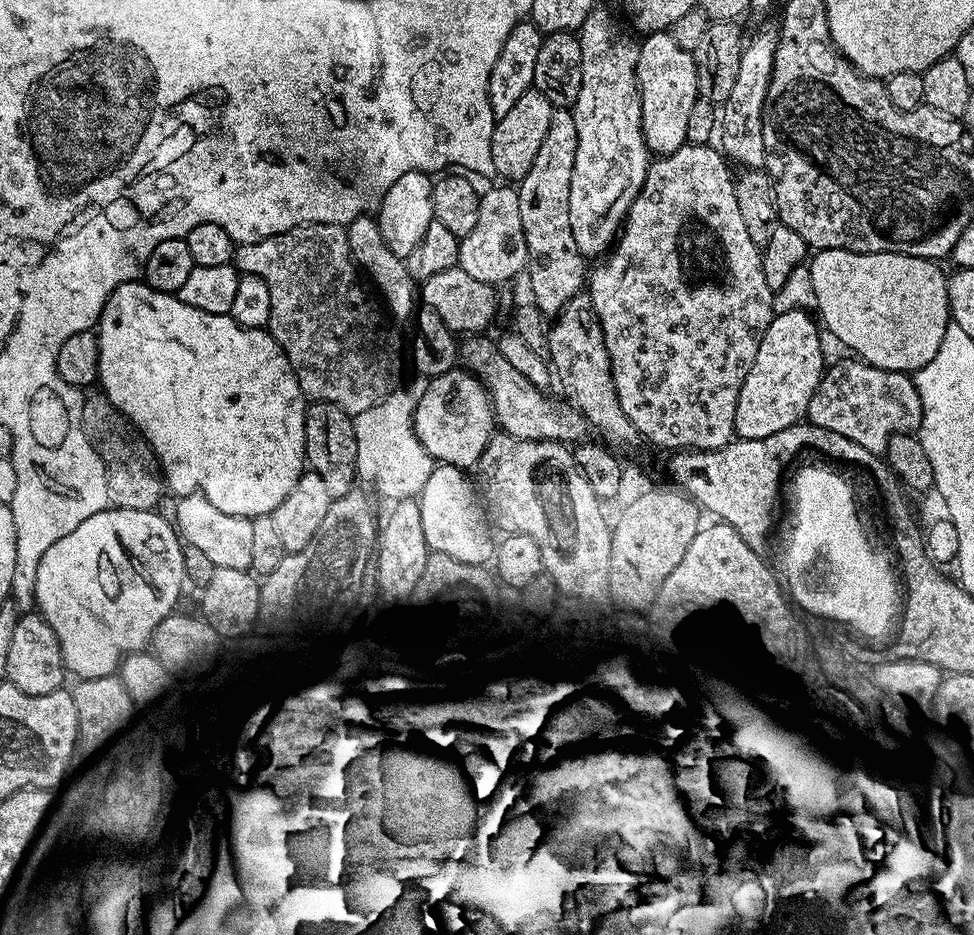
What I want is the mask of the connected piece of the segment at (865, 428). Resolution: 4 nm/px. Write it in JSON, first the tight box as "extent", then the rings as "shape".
{"extent":[807,358,924,453],"shape":[[[859,358],[851,359],[833,368],[831,365],[825,371],[810,398],[807,423],[834,430],[866,446],[866,450],[871,452],[887,453],[893,436],[919,429],[920,419],[924,417],[924,406],[915,379],[906,372],[888,372],[885,368],[865,364]]]}

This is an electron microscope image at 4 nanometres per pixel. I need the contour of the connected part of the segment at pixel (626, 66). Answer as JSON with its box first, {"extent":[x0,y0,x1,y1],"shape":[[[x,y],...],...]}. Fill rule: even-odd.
{"extent":[570,6,650,258],"shape":[[[597,6],[578,29],[582,46],[582,90],[578,90],[578,98],[570,108],[574,126],[578,126],[578,154],[574,154],[570,176],[570,224],[574,230],[574,242],[578,242],[581,252],[588,258],[603,257],[613,247],[627,217],[628,207],[646,182],[650,163],[642,128],[640,84],[636,81],[640,45],[637,37],[625,28],[616,21],[614,13]]]}

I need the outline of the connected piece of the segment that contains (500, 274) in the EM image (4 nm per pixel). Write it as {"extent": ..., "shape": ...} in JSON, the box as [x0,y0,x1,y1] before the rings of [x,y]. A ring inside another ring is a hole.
{"extent":[459,187,528,285],"shape":[[[515,187],[492,188],[480,197],[478,222],[470,234],[460,242],[459,267],[470,270],[474,278],[482,278],[489,284],[499,285],[499,280],[508,280],[525,271],[528,266],[528,246],[522,226],[520,194]]]}

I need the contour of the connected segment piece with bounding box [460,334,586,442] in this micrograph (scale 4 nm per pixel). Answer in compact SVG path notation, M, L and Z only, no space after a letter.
M468 334L463 337L460 345L461 357L466 361L467 367L475 375L479 376L481 381L486 385L489 393L493 398L495 411L498 413L498 420L501 425L505 424L507 431L511 435L521 437L526 440L562 440L573 442L584 432L586 426L586 416L575 403L564 400L551 400L534 381L531 380L529 373L523 371L512 364L506 355L502 354L495 339L488 337L488 334Z

